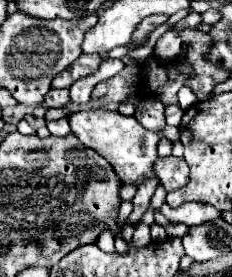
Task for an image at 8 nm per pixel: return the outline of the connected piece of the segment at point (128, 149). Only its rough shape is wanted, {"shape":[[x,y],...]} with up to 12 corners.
{"shape":[[111,110],[69,116],[71,132],[101,154],[123,184],[137,182],[137,224],[159,186],[161,136],[179,127],[145,130]]}

